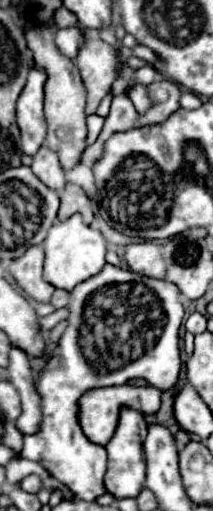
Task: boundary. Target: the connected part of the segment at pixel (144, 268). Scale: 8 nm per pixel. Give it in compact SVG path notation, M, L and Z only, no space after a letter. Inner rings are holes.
M151 241L127 245L125 261L127 261L129 269L139 275L153 277L153 279L165 279L167 267L165 267L165 261L161 255L161 247Z

